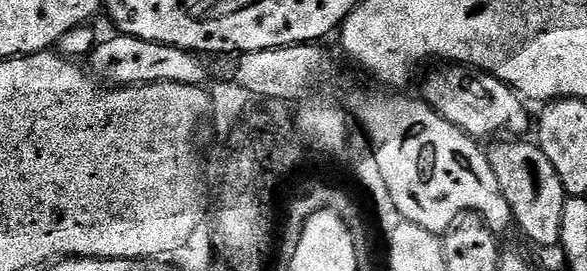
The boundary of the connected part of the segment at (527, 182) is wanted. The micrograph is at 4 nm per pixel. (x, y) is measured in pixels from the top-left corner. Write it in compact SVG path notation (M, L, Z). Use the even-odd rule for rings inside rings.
M496 139L487 146L490 171L494 171L494 179L498 179L498 187L510 203L510 211L515 228L521 229L530 240L544 249L556 249L562 235L562 207L566 194L562 187L562 179L558 179L558 171L550 164L550 159L540 150L539 144L528 139Z

